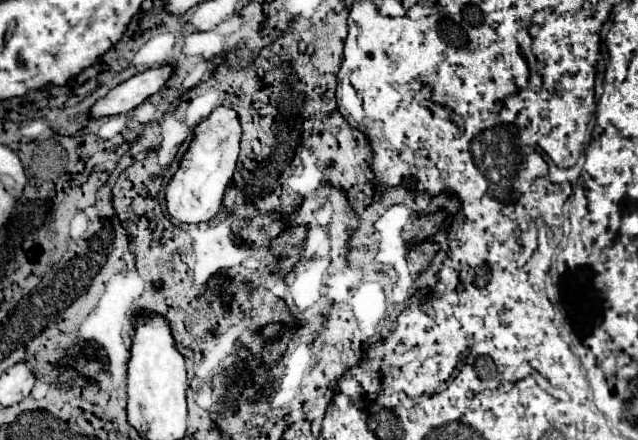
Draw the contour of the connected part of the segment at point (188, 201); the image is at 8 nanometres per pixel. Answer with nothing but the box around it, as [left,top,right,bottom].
[164,105,242,223]

